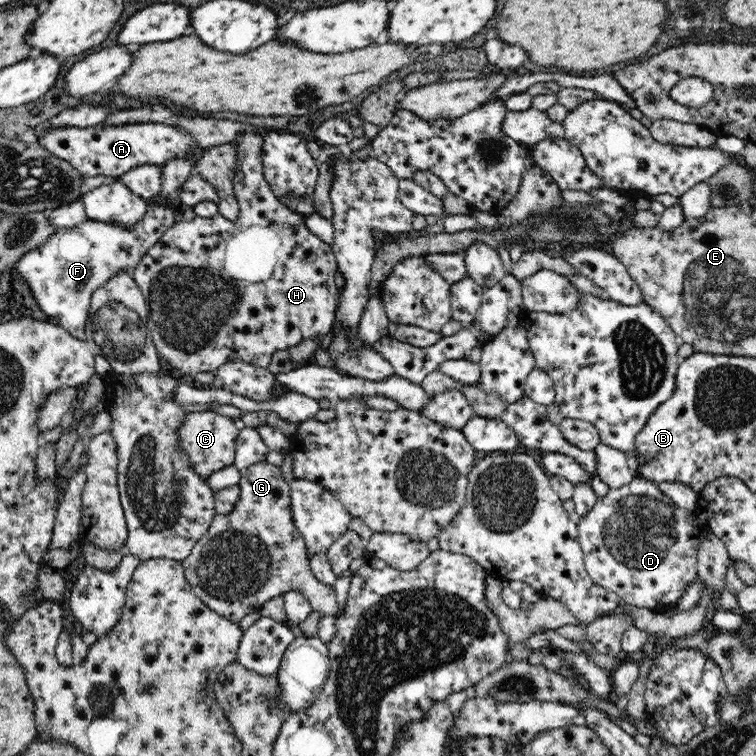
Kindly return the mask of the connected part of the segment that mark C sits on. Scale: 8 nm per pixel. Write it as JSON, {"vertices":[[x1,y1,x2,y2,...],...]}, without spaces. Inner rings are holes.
{"vertices":[[206,410,191,412,186,416,182,424,181,448,189,455,191,464,203,478,209,478,214,472,224,469,235,462,235,451,239,432,243,427,238,421,218,413,218,411]]}

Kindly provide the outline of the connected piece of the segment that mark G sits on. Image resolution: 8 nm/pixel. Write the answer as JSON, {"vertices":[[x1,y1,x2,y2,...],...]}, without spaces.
{"vertices":[[267,462,251,465,241,471,239,486,240,499,236,509,226,515,217,515,207,533,196,541,190,556,182,561,185,576,194,594,216,614,238,623,246,614,258,612,267,600,283,596,290,589,302,589,313,610,334,618,337,614,334,588,326,587,310,573,304,539,292,519,290,484,284,481,280,468]]}

